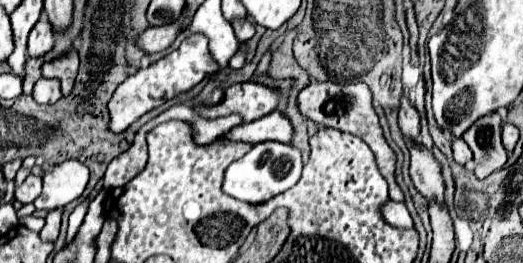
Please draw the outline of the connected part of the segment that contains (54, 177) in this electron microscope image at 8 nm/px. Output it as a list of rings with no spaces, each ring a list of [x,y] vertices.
[[[77,159],[63,161],[43,175],[43,191],[35,199],[35,207],[47,211],[65,207],[85,191],[87,181],[89,169],[81,161]]]

